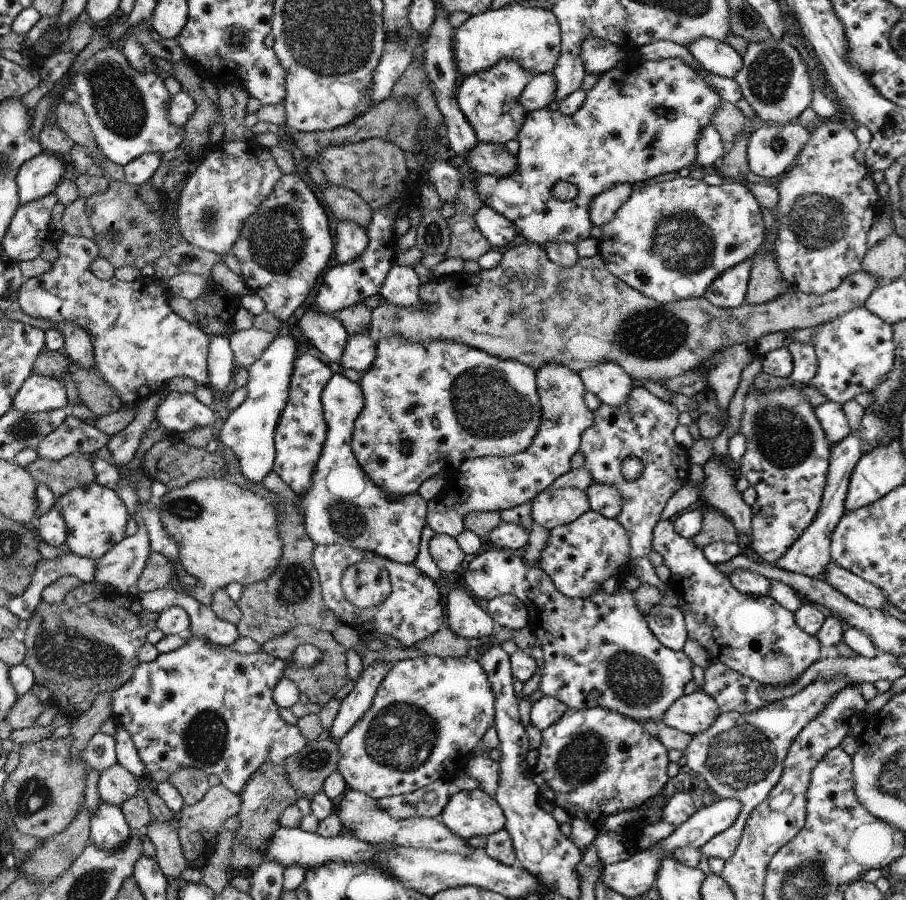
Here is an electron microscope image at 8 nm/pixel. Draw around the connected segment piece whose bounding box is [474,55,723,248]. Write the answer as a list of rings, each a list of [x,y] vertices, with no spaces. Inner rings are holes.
[[[629,55],[612,70],[599,76],[598,83],[587,91],[586,100],[576,114],[564,115],[548,107],[527,113],[516,138],[519,142],[515,156],[518,168],[502,178],[474,172],[478,198],[482,204],[511,220],[528,242],[542,248],[550,242],[576,247],[586,238],[591,238],[590,202],[596,196],[620,183],[634,185],[650,178],[659,180],[677,175],[683,168],[695,167],[696,142],[702,130],[711,124],[714,112],[723,101],[718,92],[708,86],[707,73],[705,69],[694,69],[678,58],[644,60]],[[558,180],[576,185],[576,198],[571,201],[554,198],[552,186]]]

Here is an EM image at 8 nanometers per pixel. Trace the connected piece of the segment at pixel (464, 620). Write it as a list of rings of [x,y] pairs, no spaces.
[[[458,588],[450,590],[446,601],[448,628],[460,638],[484,639],[498,627],[490,615],[482,610],[476,599]]]

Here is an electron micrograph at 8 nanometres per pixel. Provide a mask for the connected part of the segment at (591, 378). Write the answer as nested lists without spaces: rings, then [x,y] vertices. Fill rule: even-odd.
[[[600,362],[579,372],[587,392],[592,392],[601,404],[622,406],[634,388],[634,380],[614,362]]]

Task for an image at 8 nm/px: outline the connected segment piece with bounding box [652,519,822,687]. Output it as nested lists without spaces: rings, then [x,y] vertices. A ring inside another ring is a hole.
[[[670,519],[660,520],[653,528],[653,549],[662,555],[663,564],[670,570],[667,586],[676,594],[678,605],[683,610],[685,625],[690,640],[696,640],[713,662],[726,664],[728,668],[752,678],[766,686],[790,686],[808,670],[810,664],[820,660],[820,642],[816,635],[810,636],[796,626],[794,613],[782,608],[769,596],[750,596],[742,594],[732,586],[731,580],[706,560],[702,547],[696,546],[692,539],[680,536],[674,530]]]

